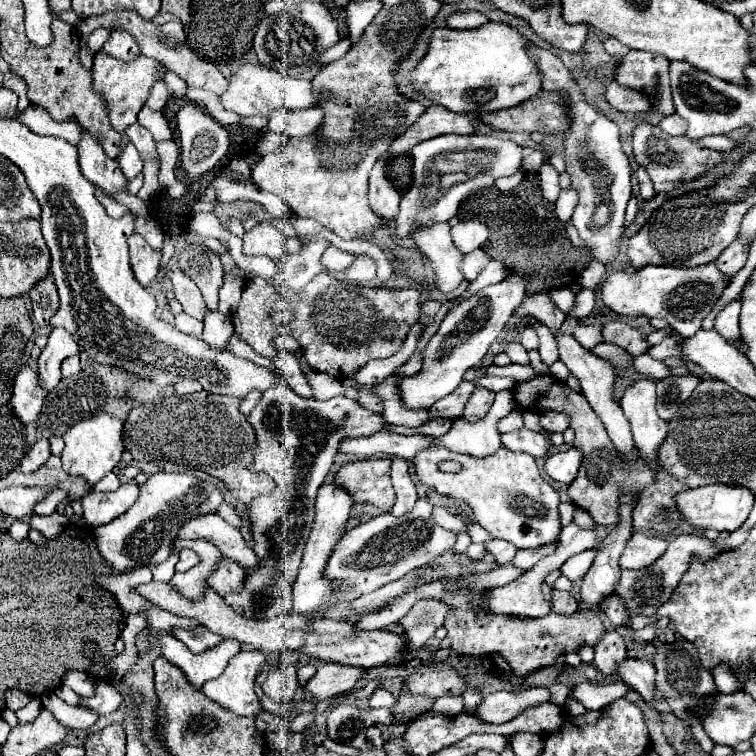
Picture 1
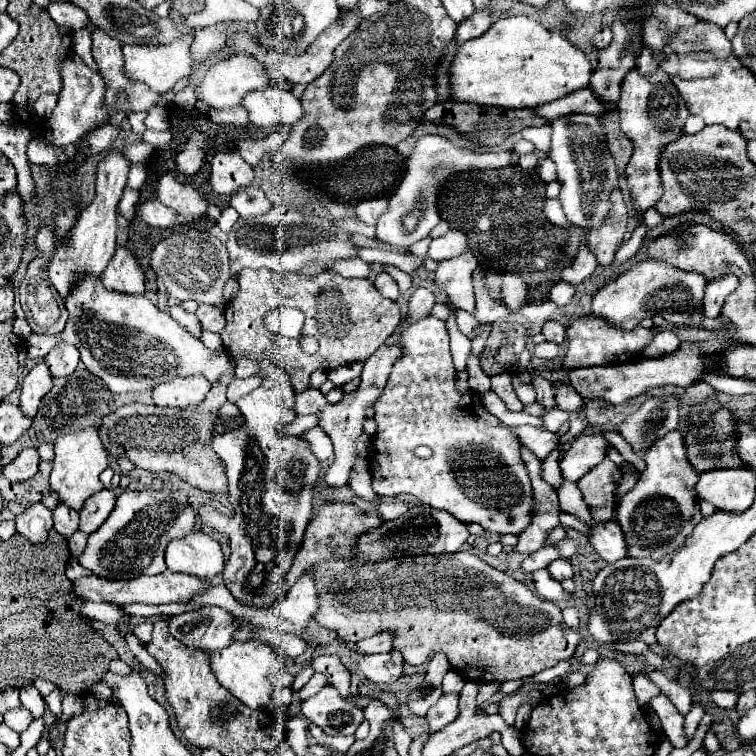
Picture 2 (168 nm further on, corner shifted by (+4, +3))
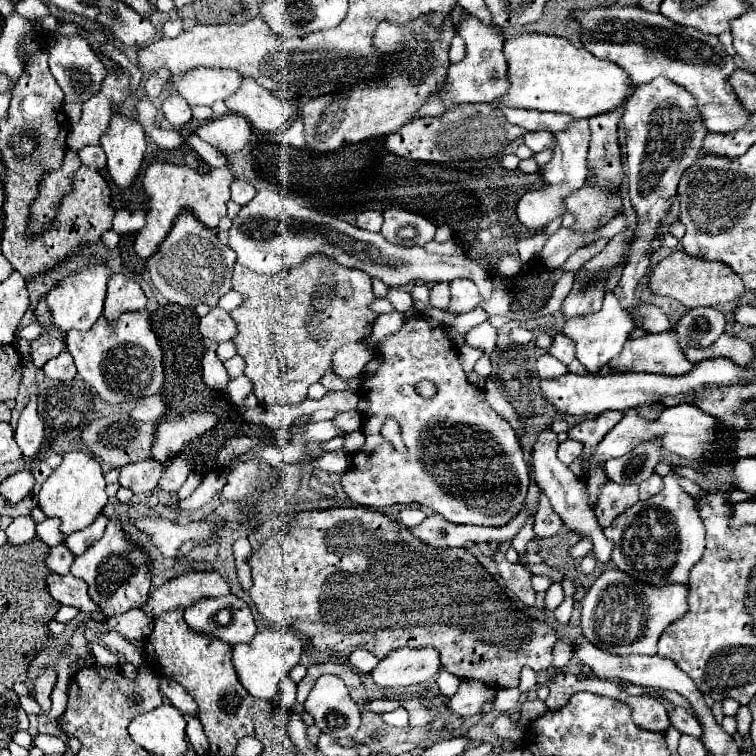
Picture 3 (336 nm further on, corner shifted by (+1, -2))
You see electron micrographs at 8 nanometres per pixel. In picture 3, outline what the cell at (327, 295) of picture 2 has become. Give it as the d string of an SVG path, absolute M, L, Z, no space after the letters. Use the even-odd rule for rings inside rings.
M311 257L311 259L305 261L305 265L301 265L299 269L283 271L283 273L279 273L279 275L259 275L259 273L255 273L255 271L251 271L251 269L247 269L247 267L239 265L239 263L235 263L235 271L233 271L233 275L231 275L231 289L229 289L229 291L239 291L239 293L245 297L245 301L243 301L237 309L231 311L231 317L233 317L235 323L237 323L237 335L235 335L235 341L233 341L233 343L235 343L235 347L237 347L237 355L243 357L243 361L245 361L245 365L247 365L247 367L245 367L245 375L253 381L253 387L255 387L253 393L255 393L255 397L259 399L261 405L299 405L299 403L303 403L303 401L307 399L307 389L309 389L313 383L317 383L325 373L331 373L331 371L333 371L333 355L335 355L335 351L337 351L339 347L347 345L347 343L359 343L359 341L367 339L367 335L369 335L369 325L373 325L375 319L379 317L379 313L375 313L375 311L371 309L371 303L377 299L375 293L373 293L373 289L371 289L371 277L369 277L367 273L363 273L363 271L345 269L345 267L337 265L335 261L329 261L327 257Z

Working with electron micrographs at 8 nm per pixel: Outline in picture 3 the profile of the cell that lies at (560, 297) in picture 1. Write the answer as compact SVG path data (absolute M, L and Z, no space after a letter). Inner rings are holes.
M545 353L537 361L537 371L539 371L541 379L559 379L559 377L563 377L567 373L567 365L559 363L553 355Z

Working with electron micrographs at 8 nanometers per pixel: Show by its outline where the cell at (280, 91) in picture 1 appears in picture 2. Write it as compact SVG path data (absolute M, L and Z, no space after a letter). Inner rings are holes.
M236 54L214 64L200 78L200 82L196 84L196 98L212 108L232 108L232 106L240 106L240 98L244 98L244 94L252 90L260 90L260 86L268 86L268 84L270 80L264 74L264 68L260 66L260 62L256 62L256 58L246 54Z

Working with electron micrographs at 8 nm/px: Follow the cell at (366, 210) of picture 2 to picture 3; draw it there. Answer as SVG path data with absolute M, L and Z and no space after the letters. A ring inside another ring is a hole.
M363 211L357 215L357 225L367 231L379 231L383 223L383 213L381 211Z

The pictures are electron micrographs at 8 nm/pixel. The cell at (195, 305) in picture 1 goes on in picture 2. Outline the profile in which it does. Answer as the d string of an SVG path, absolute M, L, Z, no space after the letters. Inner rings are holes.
M206 304L198 306L196 318L198 318L200 326L204 330L210 330L210 332L220 332L226 326L224 310L222 308L216 308L216 306L206 306Z

